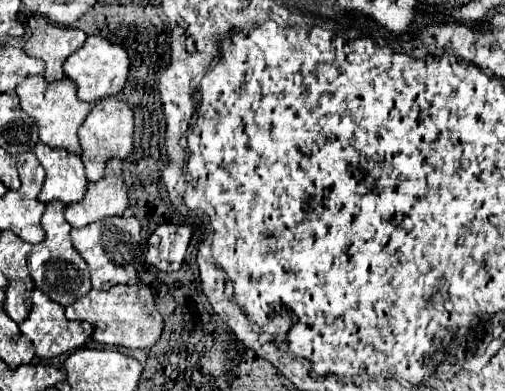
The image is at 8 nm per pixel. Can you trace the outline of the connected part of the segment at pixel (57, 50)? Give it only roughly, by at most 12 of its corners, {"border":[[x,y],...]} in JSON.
{"border":[[47,27],[25,51],[47,63],[45,79],[65,77],[63,61],[87,35],[69,27]]}

